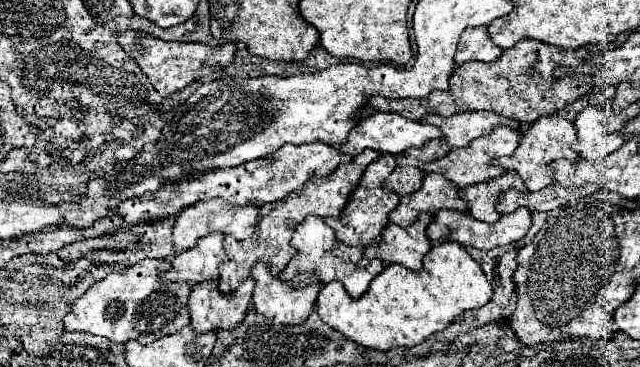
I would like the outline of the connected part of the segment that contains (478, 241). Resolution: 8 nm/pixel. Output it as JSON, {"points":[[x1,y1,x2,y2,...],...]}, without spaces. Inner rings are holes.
{"points":[[525,207,515,209,513,213,501,215,501,219,497,223,483,223,483,221,477,221,475,217,469,217,469,213,461,213,461,211,453,211,453,209,441,209,435,213,433,223,427,227,427,237,431,239,431,243,455,241,459,245,471,245,477,249,493,249,493,247,509,245,509,243,525,237,525,233,529,231,529,225,531,225,531,211]]}

